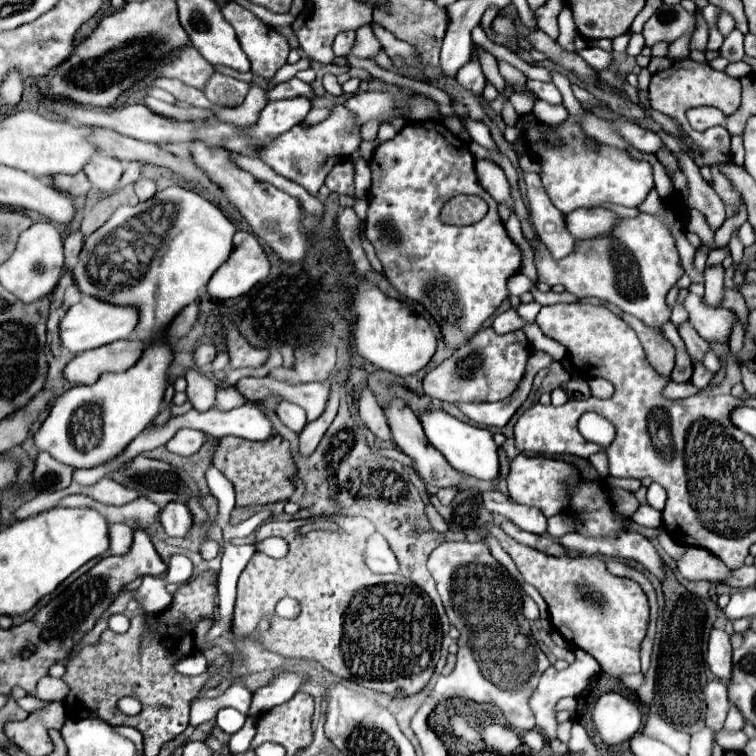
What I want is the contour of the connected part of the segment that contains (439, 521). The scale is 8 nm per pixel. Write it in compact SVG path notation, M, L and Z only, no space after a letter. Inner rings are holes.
M431 502L425 506L425 510L427 510L427 514L429 514L429 522L431 522L431 526L433 526L435 530L439 530L439 532L445 532L445 530L447 530L447 524L445 524L443 518L435 512L435 508L433 508Z

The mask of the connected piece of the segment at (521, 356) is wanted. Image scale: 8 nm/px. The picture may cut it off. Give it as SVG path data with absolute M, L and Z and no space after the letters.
M483 328L469 344L459 348L423 380L423 390L431 398L447 402L497 402L513 394L523 378L531 346L521 330L499 336L493 328Z

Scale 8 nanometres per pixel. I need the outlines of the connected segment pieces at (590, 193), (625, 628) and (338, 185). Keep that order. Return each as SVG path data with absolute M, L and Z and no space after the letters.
M569 116L563 124L555 126L563 146L555 148L547 144L539 132L539 128L527 132L527 144L531 150L531 156L543 166L541 180L543 186L555 204L563 214L569 214L577 208L593 208L601 202L615 202L623 206L639 206L647 192L653 188L653 174L651 166L647 162L639 162L629 158L625 150L599 146L597 150L591 150L585 146L585 132L581 130L577 118Z
M483 524L477 528L481 534L489 530L513 558L523 580L539 590L545 598L551 614L553 628L573 646L591 654L601 670L619 678L621 674L633 674L641 670L639 644L647 632L649 606L641 586L627 578L617 578L607 572L605 562L597 556L547 556L525 544L515 542L501 528Z
M349 160L335 164L335 168L329 172L329 176L325 180L325 186L331 192L353 196L353 164Z

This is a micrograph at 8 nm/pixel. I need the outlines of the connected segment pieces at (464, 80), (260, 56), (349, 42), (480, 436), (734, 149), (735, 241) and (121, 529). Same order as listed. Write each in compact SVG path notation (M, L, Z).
M471 60L469 64L465 64L465 66L459 70L459 74L457 74L457 82L459 82L465 90L473 92L475 96L481 96L481 94L483 94L483 84L485 84L485 76L483 76L483 72L481 72L481 64L475 62L475 60Z
M229 2L221 12L235 28L237 40L251 60L251 70L257 76L273 78L275 72L287 62L291 50L285 36L263 24L253 12L239 6L237 2Z
M351 30L351 32L341 32L341 34L337 34L337 38L335 38L335 42L333 42L333 52L335 52L335 56L347 56L347 54L351 52L353 44L355 44L355 32L353 32L353 30Z
M443 410L425 412L421 416L421 424L429 442L447 458L447 462L457 472L465 476L473 476L477 480L485 480L485 482L495 482L499 478L499 454L497 454L497 444L493 442L491 430L461 422Z
M737 135L731 138L730 146L731 160L737 165L743 165L745 157L745 149L743 146L742 136Z
M739 228L733 230L731 240L729 240L729 248L731 248L731 254L733 254L733 262L741 262L741 258L743 258L743 244L741 244L737 232L739 232Z
M111 524L109 526L109 554L127 554L133 544L133 530L125 524Z

